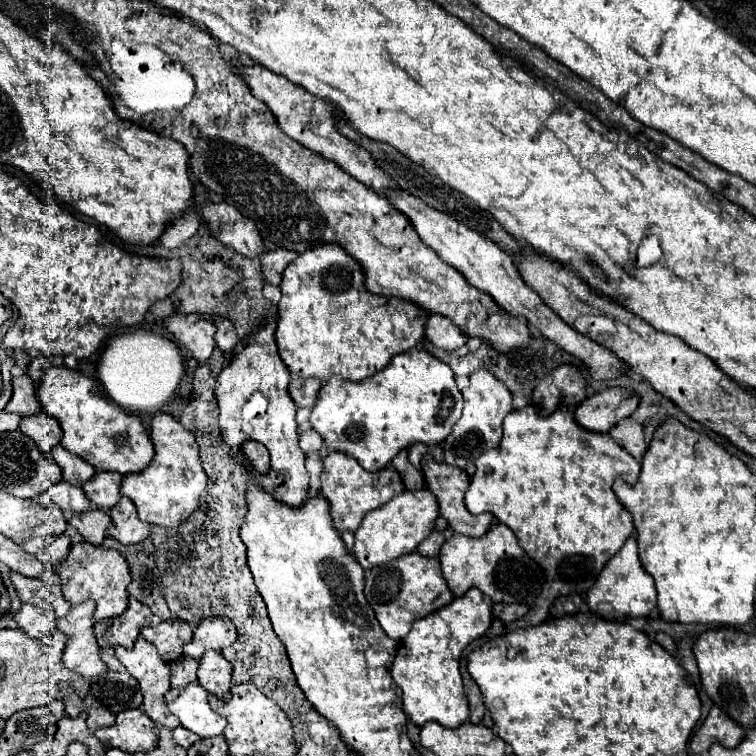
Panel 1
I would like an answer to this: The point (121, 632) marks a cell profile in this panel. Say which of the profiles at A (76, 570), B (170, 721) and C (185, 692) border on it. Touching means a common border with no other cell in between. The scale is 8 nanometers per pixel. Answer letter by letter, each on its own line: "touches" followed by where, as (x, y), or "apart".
A: touches (116, 615)
B: touches (127, 647)
C: apart

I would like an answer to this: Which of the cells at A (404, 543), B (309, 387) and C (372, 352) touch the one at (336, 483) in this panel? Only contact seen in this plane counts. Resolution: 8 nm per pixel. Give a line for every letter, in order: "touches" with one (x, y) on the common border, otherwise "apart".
A: touches (377, 507)
B: apart
C: apart

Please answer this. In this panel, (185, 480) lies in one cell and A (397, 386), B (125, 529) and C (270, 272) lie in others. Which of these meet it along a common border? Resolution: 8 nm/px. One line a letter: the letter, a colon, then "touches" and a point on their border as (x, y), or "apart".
A: apart
B: touches (136, 510)
C: apart

